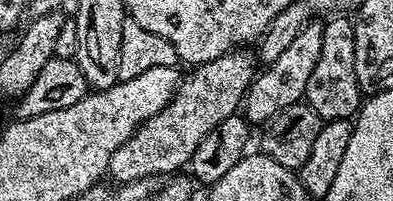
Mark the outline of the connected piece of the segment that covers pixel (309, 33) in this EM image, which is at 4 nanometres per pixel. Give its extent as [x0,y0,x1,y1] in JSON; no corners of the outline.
[244,23,323,125]

